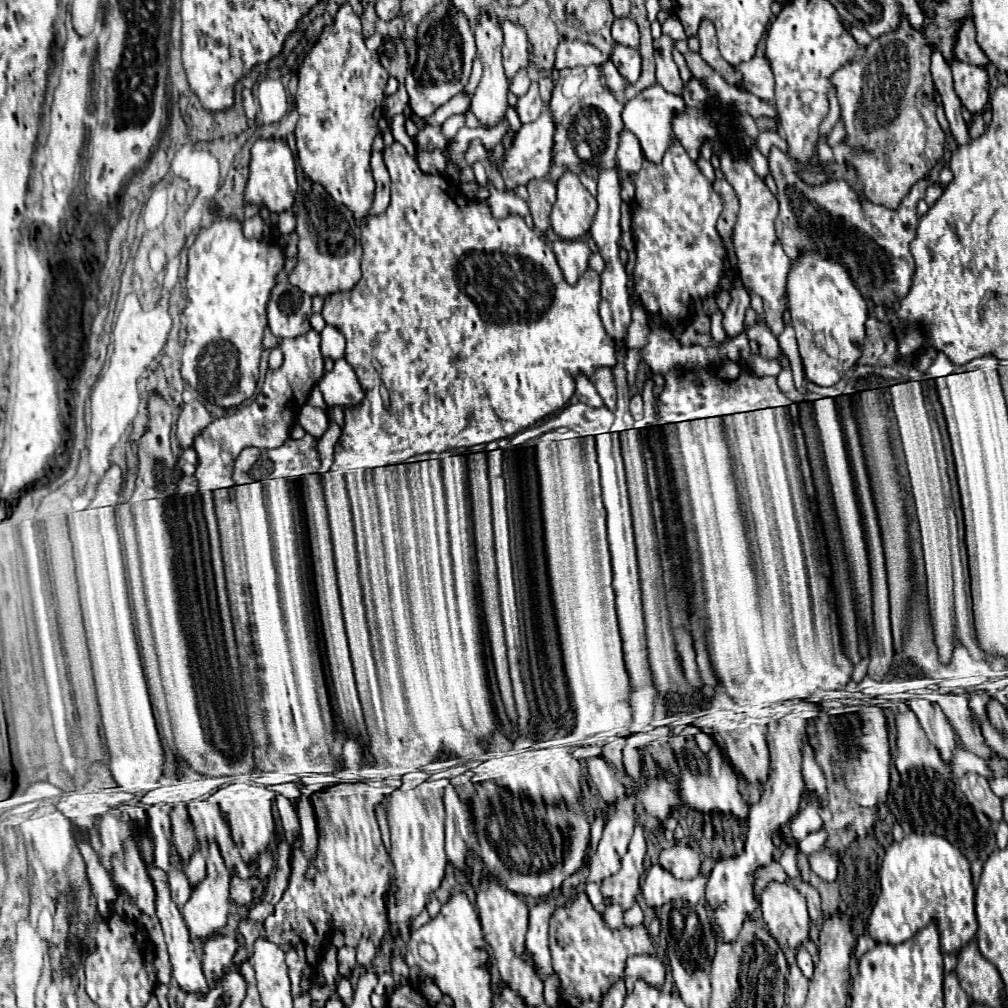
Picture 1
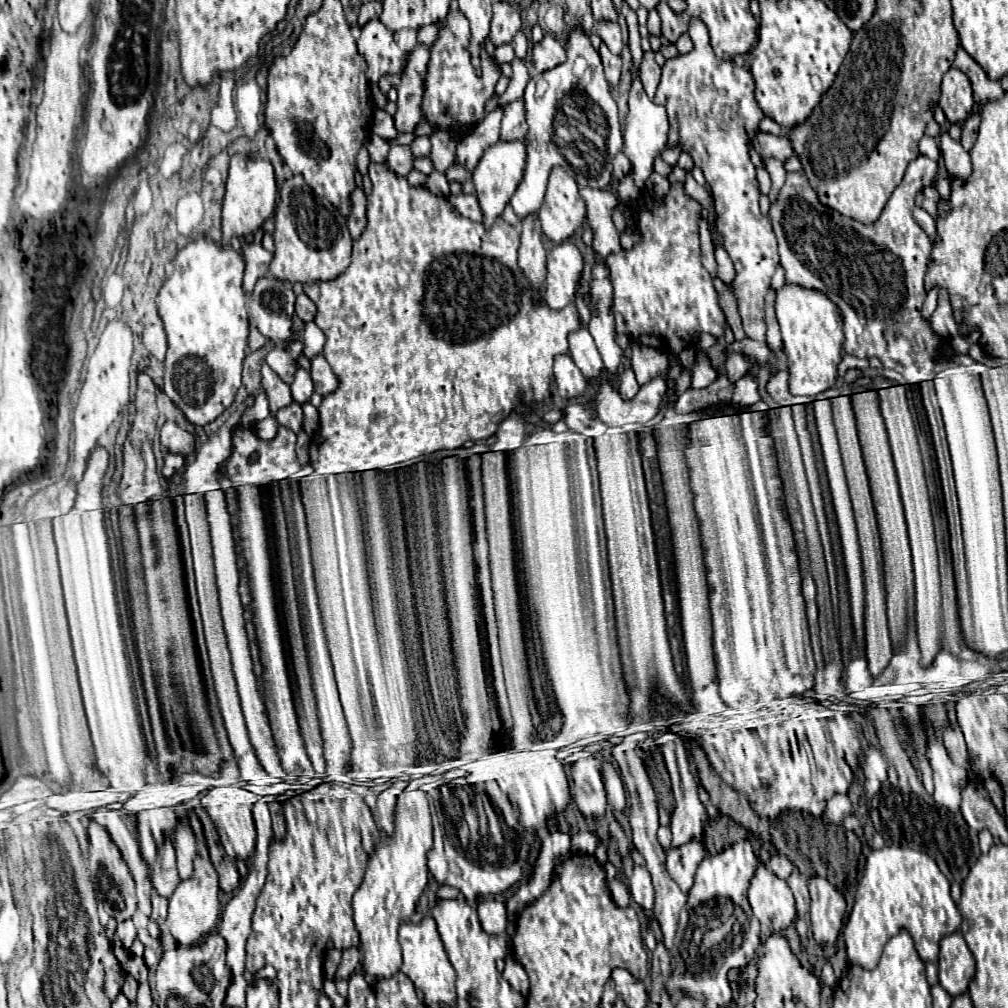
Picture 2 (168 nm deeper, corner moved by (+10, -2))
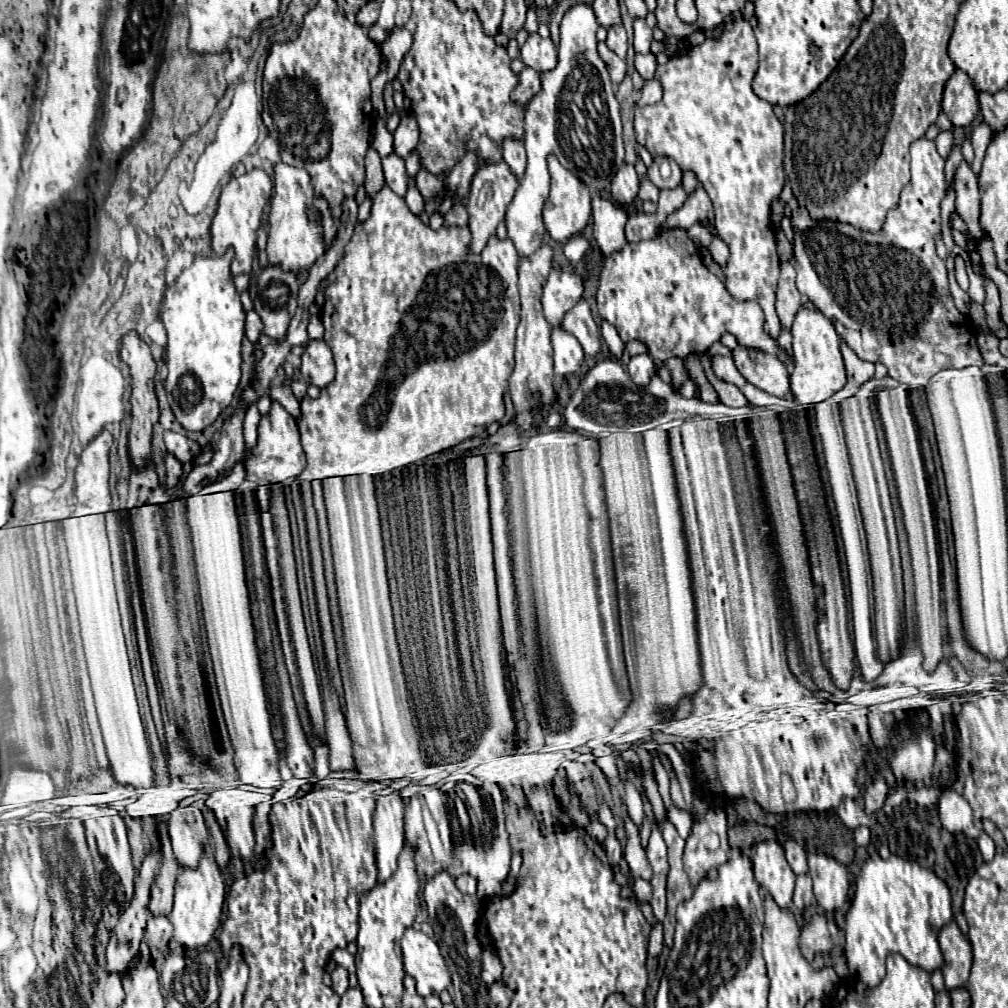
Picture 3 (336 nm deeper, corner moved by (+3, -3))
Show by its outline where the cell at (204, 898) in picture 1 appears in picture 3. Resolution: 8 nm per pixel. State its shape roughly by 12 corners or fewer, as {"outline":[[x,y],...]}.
{"outline":[[214,858],[176,879],[168,919],[196,949],[221,924],[226,885]]}

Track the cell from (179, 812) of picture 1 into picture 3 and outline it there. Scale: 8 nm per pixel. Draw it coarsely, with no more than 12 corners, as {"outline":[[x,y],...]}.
{"outline":[[164,855],[150,893],[152,915],[172,911],[174,883],[180,863]]}

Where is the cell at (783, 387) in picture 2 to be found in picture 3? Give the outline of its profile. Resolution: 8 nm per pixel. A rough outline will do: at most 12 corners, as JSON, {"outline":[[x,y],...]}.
{"outline":[[750,347],[732,353],[748,383],[794,401],[788,369]]}

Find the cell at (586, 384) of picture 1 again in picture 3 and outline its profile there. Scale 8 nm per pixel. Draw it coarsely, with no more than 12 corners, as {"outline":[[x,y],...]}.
{"outline":[[552,329],[554,373],[568,379],[584,363],[580,343]]}

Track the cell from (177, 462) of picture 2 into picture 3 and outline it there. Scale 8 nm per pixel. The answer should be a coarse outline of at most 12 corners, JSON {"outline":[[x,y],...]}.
{"outline":[[166,455],[166,487],[178,485],[184,475],[182,463]]}

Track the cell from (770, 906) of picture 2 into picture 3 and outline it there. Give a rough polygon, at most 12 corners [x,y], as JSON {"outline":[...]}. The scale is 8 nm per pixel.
{"outline":[[776,841],[756,845],[754,879],[792,909],[794,879]]}

